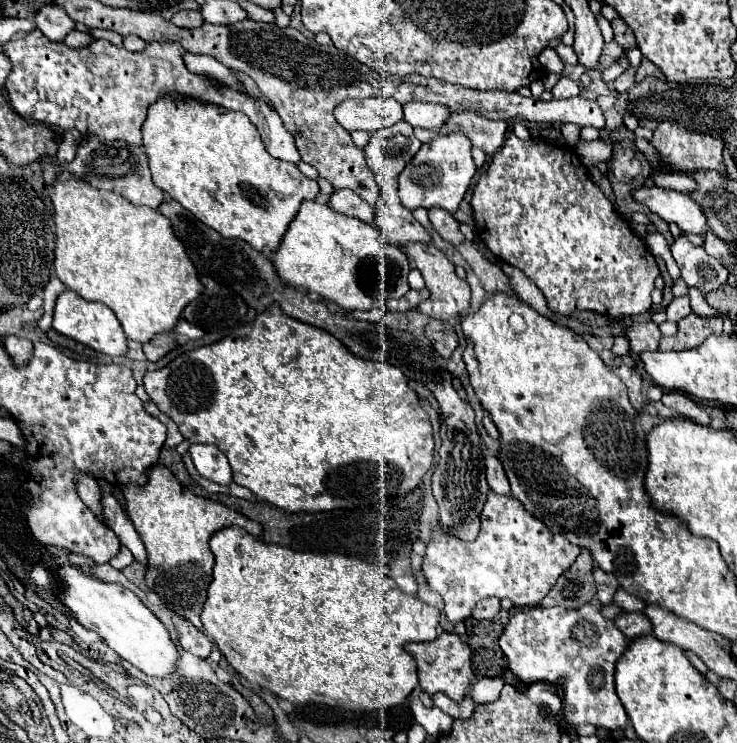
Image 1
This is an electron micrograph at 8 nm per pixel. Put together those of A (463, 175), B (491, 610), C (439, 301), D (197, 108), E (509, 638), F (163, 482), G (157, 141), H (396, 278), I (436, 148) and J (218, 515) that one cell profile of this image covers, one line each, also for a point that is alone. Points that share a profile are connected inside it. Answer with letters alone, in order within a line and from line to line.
A I
B
C
D G
E
F J
H

